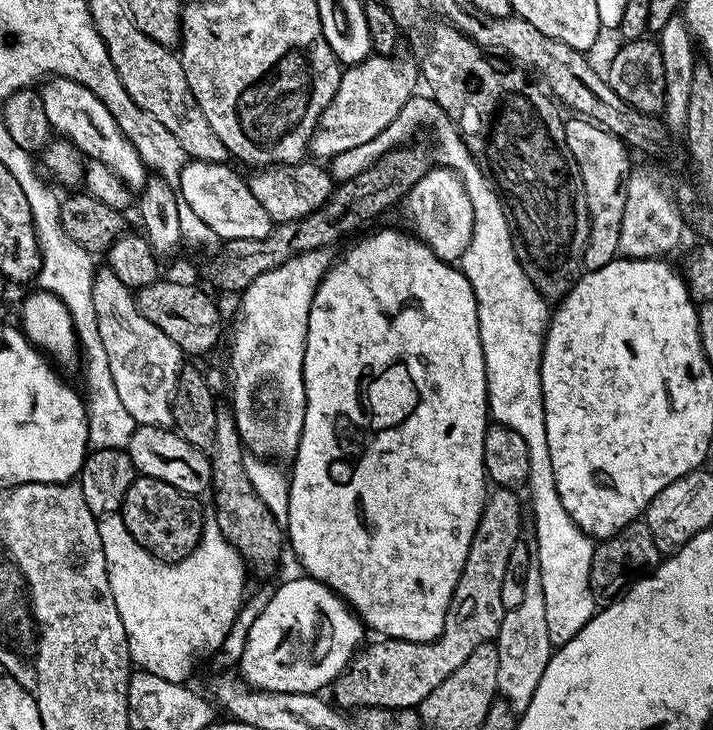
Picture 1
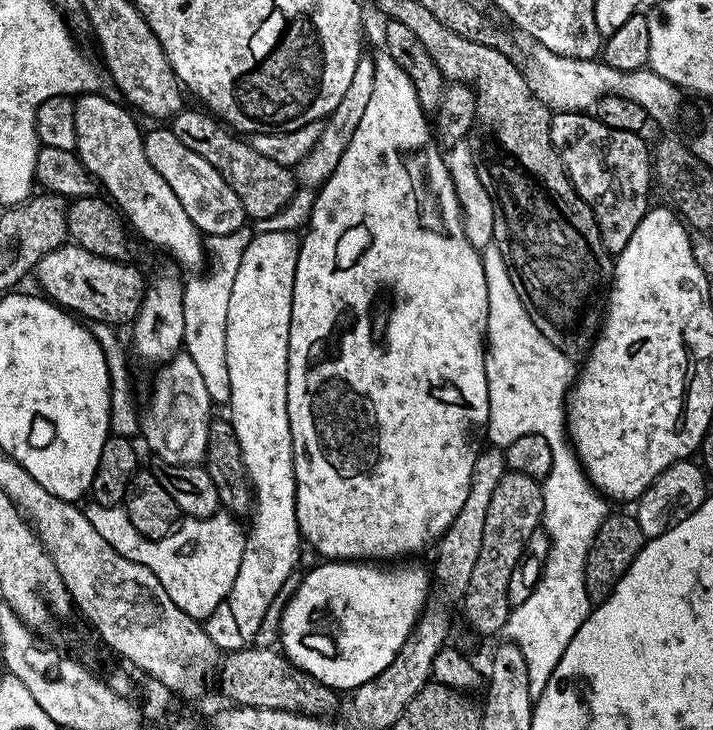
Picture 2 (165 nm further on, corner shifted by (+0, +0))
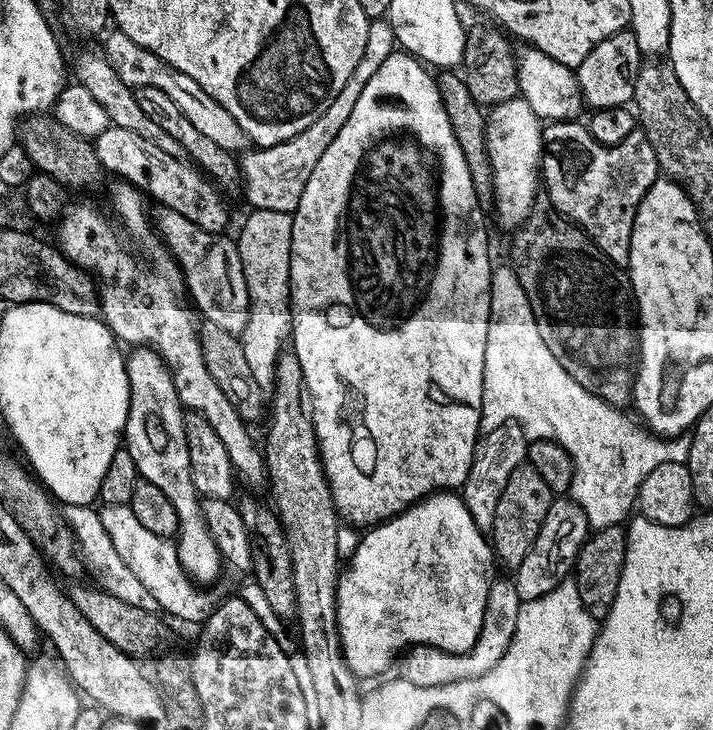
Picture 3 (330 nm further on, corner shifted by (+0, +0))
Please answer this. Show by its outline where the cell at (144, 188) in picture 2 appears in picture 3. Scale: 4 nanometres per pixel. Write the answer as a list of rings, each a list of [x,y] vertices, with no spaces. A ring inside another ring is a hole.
[[[163,206],[155,210],[155,231],[179,264],[187,295],[194,308],[196,303],[195,311],[200,311],[207,323],[220,326],[222,330],[233,334],[243,332],[248,321],[248,291],[235,243],[231,239],[227,240],[227,235],[202,230],[194,222],[190,222],[190,218],[182,218],[182,214],[174,210]]]

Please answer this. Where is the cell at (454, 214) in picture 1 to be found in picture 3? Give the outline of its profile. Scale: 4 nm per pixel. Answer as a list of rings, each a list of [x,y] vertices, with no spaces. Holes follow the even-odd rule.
[[[523,98],[504,101],[487,109],[484,141],[492,167],[492,204],[500,215],[501,226],[509,230],[523,224],[524,219],[534,212],[532,203],[536,200],[538,177],[541,175],[541,131],[540,117],[530,110]]]

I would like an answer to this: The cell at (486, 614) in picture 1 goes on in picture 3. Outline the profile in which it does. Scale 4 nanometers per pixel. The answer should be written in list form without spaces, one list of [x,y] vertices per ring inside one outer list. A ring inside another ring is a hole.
[[[522,463],[514,474],[510,474],[510,482],[506,482],[506,490],[502,490],[502,498],[498,498],[498,510],[494,513],[494,522],[490,529],[490,543],[497,561],[500,560],[515,570],[522,558],[530,554],[530,546],[534,546],[534,538],[538,538],[538,530],[542,526],[542,518],[546,518],[546,510],[550,510],[554,494],[546,482],[542,482],[542,474],[534,470],[530,463]]]

